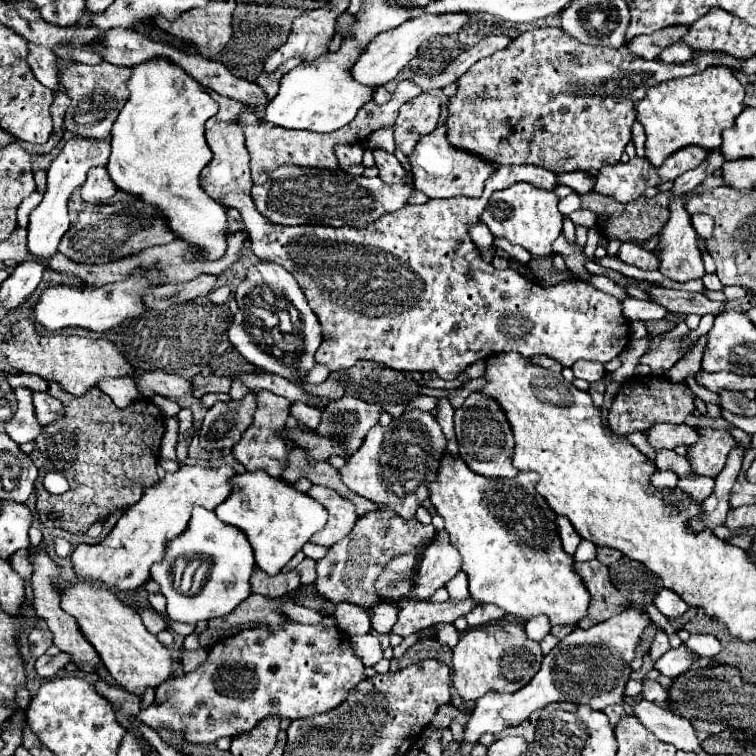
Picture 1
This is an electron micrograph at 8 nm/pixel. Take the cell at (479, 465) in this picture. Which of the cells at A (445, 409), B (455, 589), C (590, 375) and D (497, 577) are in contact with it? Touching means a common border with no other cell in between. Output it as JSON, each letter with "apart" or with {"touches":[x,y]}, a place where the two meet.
{"A":{"touches":[453,425]},"B":"apart","C":"apart","D":{"touches":[471,468]}}

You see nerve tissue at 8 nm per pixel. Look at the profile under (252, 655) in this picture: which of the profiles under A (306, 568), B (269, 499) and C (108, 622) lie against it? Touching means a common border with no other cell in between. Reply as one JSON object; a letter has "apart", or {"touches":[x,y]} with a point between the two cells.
{"A":"apart","B":"apart","C":{"touches":[163,682]}}

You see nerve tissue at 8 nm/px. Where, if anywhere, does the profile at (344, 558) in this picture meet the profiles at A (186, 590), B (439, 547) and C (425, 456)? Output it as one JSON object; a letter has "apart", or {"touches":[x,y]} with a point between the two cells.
{"A":"apart","B":{"touches":[428,543]},"C":{"touches":[395,512]}}

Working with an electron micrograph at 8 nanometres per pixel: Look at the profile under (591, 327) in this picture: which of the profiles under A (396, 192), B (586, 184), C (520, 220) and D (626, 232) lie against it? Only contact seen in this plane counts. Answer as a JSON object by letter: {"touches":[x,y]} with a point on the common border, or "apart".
{"A":{"touches":[316,224]},"B":{"touches":[556,178]},"C":{"touches":[511,184]},"D":"apart"}

